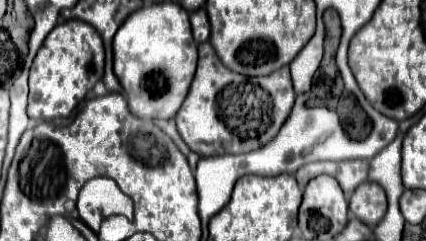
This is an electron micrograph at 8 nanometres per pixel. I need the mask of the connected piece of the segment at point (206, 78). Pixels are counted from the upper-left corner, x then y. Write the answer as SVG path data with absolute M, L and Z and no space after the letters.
M209 42L199 44L199 64L193 78L193 86L175 114L177 130L185 144L199 156L215 154L243 154L265 146L277 136L281 126L291 114L295 102L295 90L289 76L289 66L269 76L243 76L231 72L217 58Z

